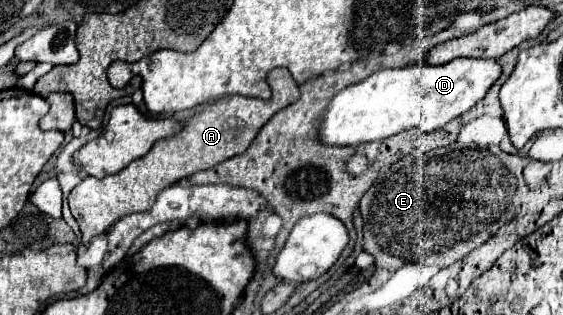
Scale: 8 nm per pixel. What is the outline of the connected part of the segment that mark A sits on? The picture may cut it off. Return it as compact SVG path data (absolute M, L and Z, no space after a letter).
M285 67L269 71L267 83L273 91L273 97L269 101L247 99L243 95L225 95L215 103L209 103L201 113L189 117L185 121L185 127L181 127L181 131L177 131L173 137L159 139L147 155L131 161L119 173L107 175L103 179L85 177L69 193L71 213L81 229L81 243L89 243L91 237L105 233L123 215L147 211L157 199L161 189L171 187L179 179L189 177L201 169L211 169L213 165L243 153L251 145L259 129L277 111L299 99L299 85Z

